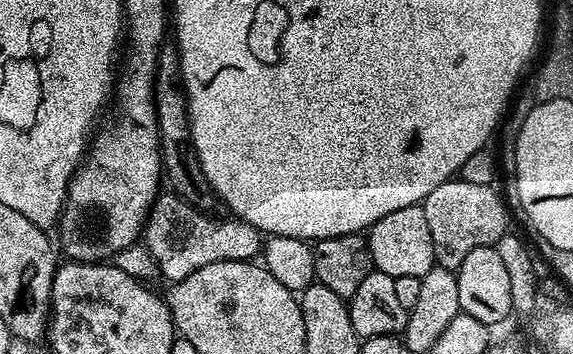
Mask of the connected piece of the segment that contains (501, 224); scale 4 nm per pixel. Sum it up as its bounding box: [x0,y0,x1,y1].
[422,179,510,269]

